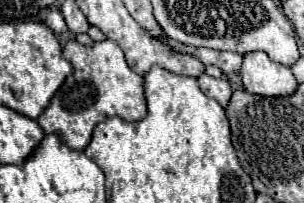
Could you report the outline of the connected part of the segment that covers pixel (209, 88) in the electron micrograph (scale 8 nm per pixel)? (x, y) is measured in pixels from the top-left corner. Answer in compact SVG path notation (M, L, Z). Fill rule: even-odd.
M201 74L197 80L199 80L199 88L203 90L205 96L217 100L223 108L229 104L233 90L231 90L227 78L219 78L219 80L217 80L217 78L211 78L211 76L207 76L207 74Z

